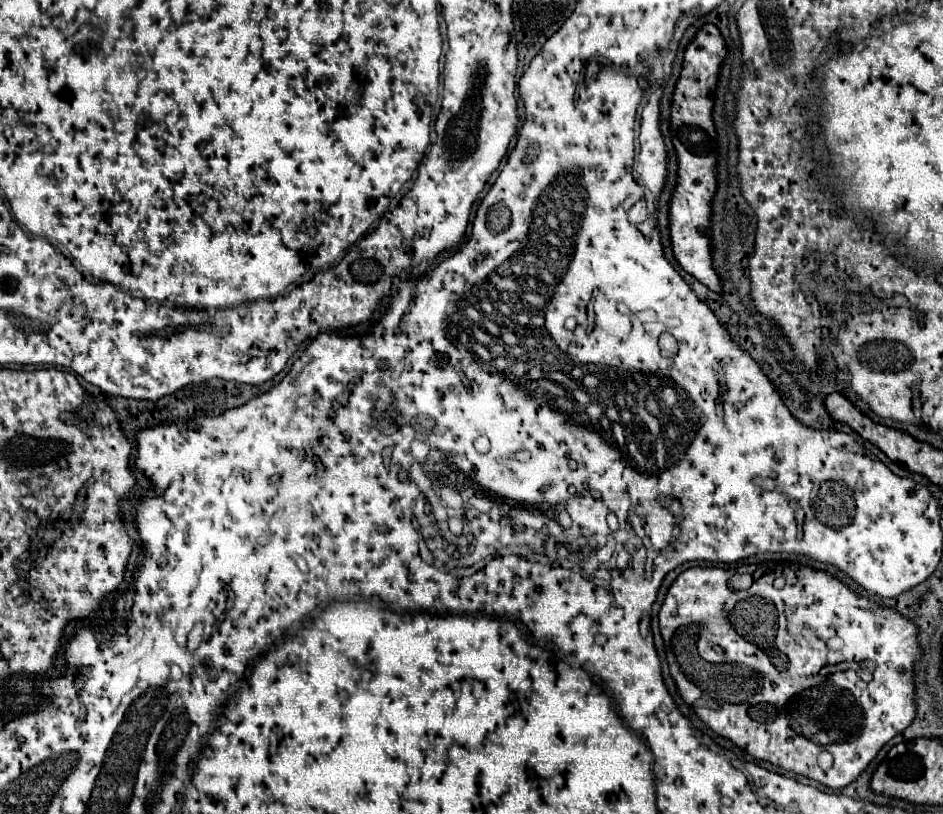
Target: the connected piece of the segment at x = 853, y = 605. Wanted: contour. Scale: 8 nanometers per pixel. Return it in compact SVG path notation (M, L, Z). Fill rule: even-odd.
M800 565L796 571L782 571L786 575L786 587L784 589L774 589L774 579L780 575L780 569L774 567L766 567L766 571L762 575L754 577L754 583L750 589L746 591L732 591L728 587L728 579L732 577L732 569L720 569L720 567L692 567L686 569L684 573L680 573L676 577L676 581L672 583L672 587L668 589L668 595L664 599L664 607L660 609L660 633L664 637L666 643L666 659L670 665L670 673L676 681L676 687L682 695L682 699L694 709L694 713L718 735L730 739L732 743L736 743L740 749L746 749L754 759L764 759L770 761L776 767L782 767L786 771L794 771L798 775L810 777L826 787L832 789L842 789L846 785L850 785L852 781L858 779L858 775L868 767L868 763L876 757L876 753L882 749L882 745L886 745L890 739L894 739L898 733L902 733L912 719L916 717L916 689L914 689L914 665L920 659L920 645L918 645L918 627L902 617L896 609L890 607L878 607L874 601L856 595L848 585L844 585L842 581L838 581L834 575L820 571L820 569L812 569L808 565ZM832 637L840 637L844 647L840 651L830 651L828 649L828 641ZM780 651L786 659L778 659ZM870 659L874 661L874 671L872 671L872 681L866 683L858 677L858 673L850 667L850 665L860 665L858 661ZM822 751L830 751L834 755L834 765L832 769L828 769L826 773L818 767L818 753Z

